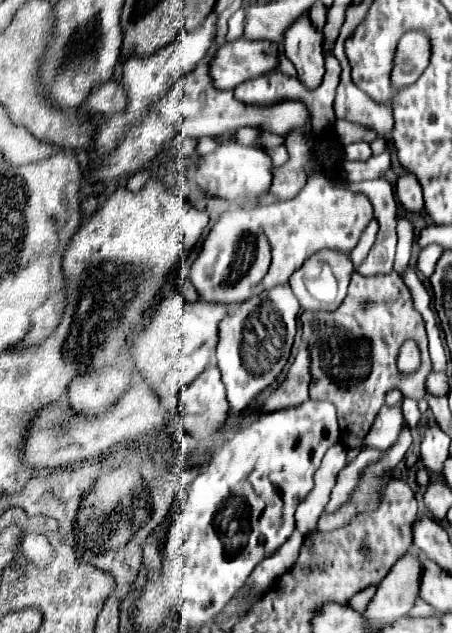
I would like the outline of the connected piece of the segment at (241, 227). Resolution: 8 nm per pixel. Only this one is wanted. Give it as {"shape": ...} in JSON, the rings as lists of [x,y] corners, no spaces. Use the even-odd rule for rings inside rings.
{"shape":[[[308,175],[306,187],[290,201],[280,201],[276,205],[264,205],[256,209],[240,209],[226,213],[228,219],[218,219],[218,223],[210,229],[208,237],[204,239],[204,249],[200,251],[198,259],[190,269],[190,281],[196,287],[198,295],[204,301],[212,303],[240,303],[246,301],[260,291],[272,289],[276,285],[288,283],[288,277],[302,267],[302,263],[320,249],[340,249],[350,253],[352,247],[358,243],[362,231],[366,229],[368,221],[372,221],[372,203],[366,195],[346,191],[342,187],[328,187],[326,189],[326,175]],[[260,231],[264,233],[270,255],[260,255]]]}

